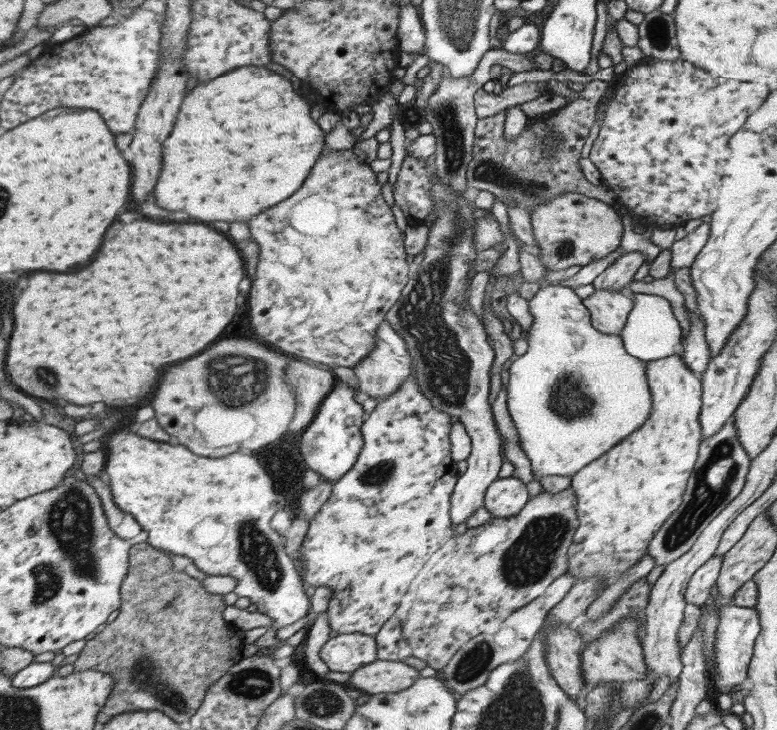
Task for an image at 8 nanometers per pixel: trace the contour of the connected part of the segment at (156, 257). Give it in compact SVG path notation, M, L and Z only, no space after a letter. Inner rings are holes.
M134 220L130 224L112 224L104 236L104 242L100 246L98 256L88 264L84 270L74 274L52 274L52 272L38 272L28 278L28 288L24 288L12 308L14 316L14 332L8 344L6 354L5 372L8 380L20 386L24 392L40 398L62 398L72 404L84 406L94 402L106 402L110 406L130 406L138 400L146 398L156 386L158 380L172 362L186 360L190 356L196 356L202 352L208 344L212 344L220 334L226 330L226 326L234 320L238 312L238 286L244 278L244 264L240 260L238 250L232 246L232 242L212 230L206 224L178 224L178 222L152 222L152 220Z

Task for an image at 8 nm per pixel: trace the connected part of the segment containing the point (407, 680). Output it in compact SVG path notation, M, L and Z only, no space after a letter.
M377 658L355 670L346 686L370 696L395 693L412 686L419 678L418 673L419 671L406 665L404 661L390 662Z

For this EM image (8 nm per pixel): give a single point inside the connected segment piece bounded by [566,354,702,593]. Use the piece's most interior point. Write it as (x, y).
(623, 497)

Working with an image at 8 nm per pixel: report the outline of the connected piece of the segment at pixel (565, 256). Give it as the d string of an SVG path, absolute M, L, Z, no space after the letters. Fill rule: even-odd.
M565 192L554 198L539 204L529 212L534 238L538 242L537 255L543 264L543 268L549 268L552 275L556 276L564 272L570 266L586 266L594 260L600 260L604 256L614 252L620 246L623 226L619 213L614 206L598 199L588 198L579 192Z

